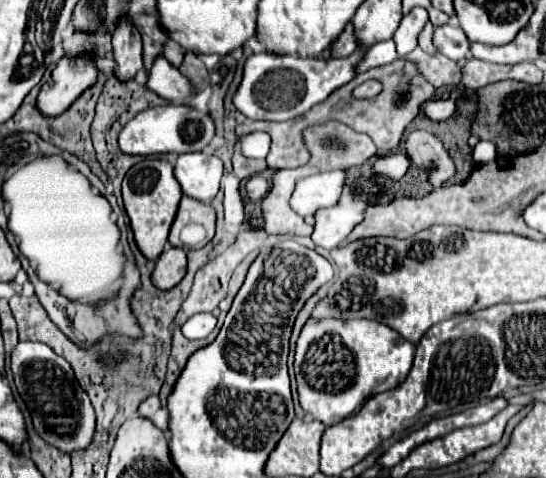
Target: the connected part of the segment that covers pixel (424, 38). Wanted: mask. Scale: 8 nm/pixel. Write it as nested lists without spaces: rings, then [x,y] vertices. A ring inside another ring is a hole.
[[[428,21],[428,23],[424,25],[424,29],[420,31],[420,35],[418,35],[418,45],[420,45],[424,51],[434,51],[432,45],[430,45],[430,41],[432,41],[432,33],[434,33],[434,25]]]

